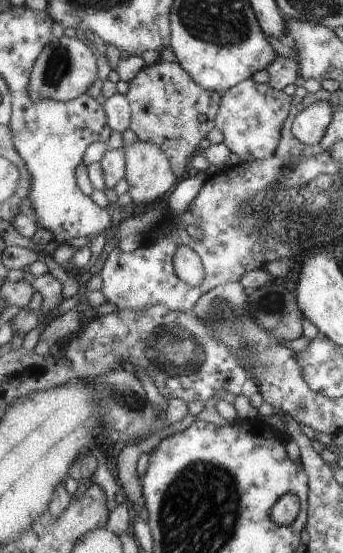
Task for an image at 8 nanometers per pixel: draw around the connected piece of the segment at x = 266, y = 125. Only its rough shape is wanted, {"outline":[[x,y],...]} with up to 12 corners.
{"outline":[[246,79],[217,127],[243,162],[281,145],[293,96]]}

